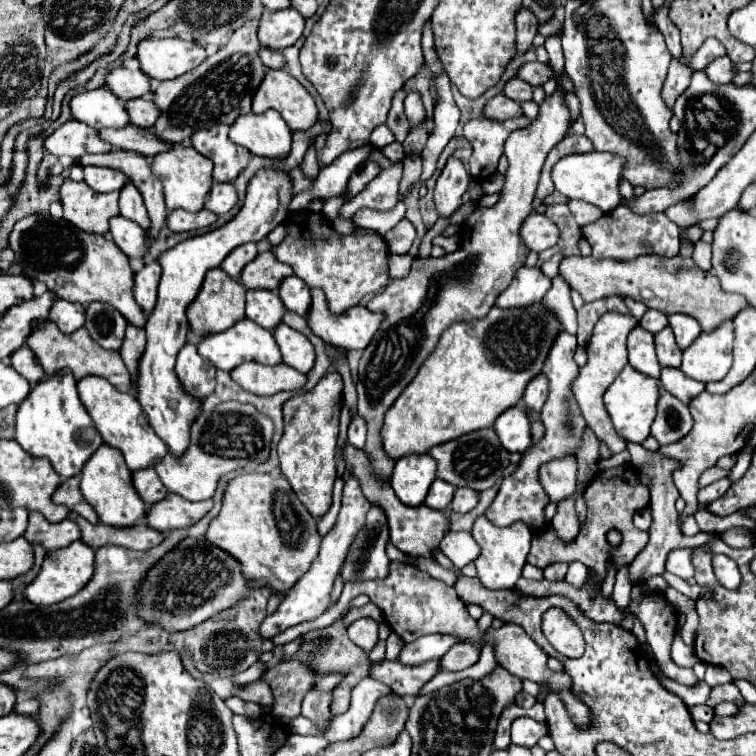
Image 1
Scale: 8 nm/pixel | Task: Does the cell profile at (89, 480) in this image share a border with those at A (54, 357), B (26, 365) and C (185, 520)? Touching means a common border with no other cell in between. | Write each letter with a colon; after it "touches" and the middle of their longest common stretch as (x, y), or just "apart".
A: apart
B: apart
C: touches (145, 513)

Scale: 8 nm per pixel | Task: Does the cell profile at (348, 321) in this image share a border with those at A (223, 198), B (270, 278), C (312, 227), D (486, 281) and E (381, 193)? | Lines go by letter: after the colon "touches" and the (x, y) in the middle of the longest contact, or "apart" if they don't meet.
A: apart
B: apart
C: touches (328, 303)
D: touches (379, 324)
E: apart

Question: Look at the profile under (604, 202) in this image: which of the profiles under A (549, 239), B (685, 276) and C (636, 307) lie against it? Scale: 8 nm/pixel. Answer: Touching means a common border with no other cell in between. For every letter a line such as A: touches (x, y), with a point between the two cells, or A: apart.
A: apart
B: apart
C: apart

